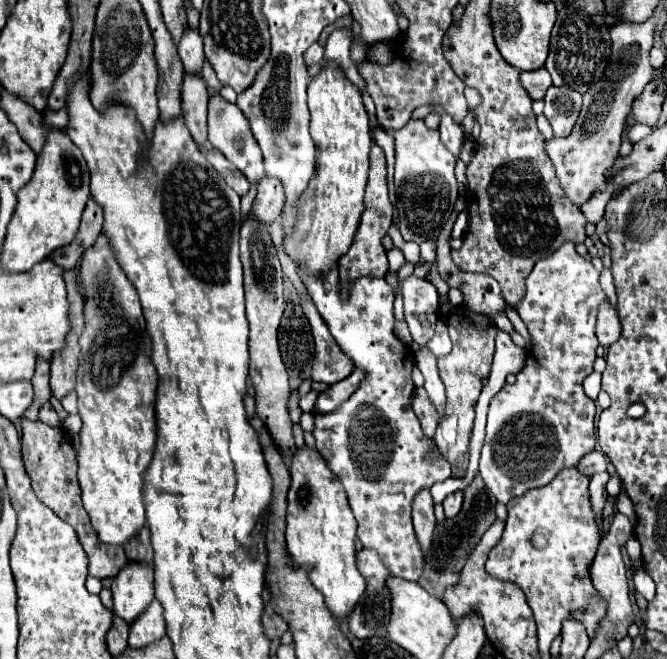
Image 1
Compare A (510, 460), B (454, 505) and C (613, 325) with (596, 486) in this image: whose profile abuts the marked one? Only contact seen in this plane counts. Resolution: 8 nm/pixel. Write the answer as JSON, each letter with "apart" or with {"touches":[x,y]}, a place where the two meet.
{"A":"apart","B":"apart","C":"apart"}

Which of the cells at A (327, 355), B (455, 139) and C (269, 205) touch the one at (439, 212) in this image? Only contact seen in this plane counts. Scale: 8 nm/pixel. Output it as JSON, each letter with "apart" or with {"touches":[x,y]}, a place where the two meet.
{"A":"apart","B":{"touches":[444,145]},"C":"apart"}

